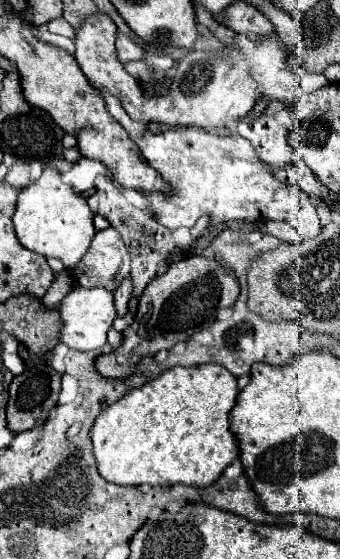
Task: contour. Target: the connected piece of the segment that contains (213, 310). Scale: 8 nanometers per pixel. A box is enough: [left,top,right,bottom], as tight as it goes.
[96,256,240,378]

